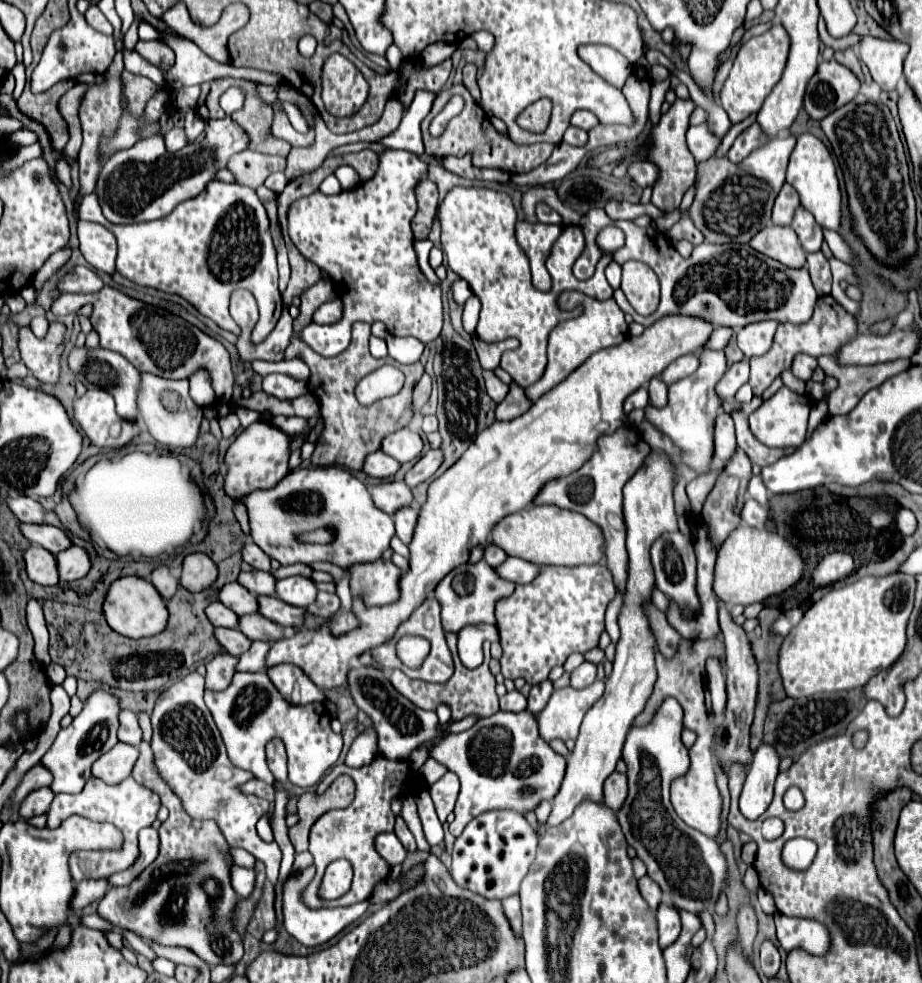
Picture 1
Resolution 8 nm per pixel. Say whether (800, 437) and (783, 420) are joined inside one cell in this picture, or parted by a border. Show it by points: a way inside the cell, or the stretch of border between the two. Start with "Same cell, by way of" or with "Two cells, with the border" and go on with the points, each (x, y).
Same cell, by way of (801, 435)

